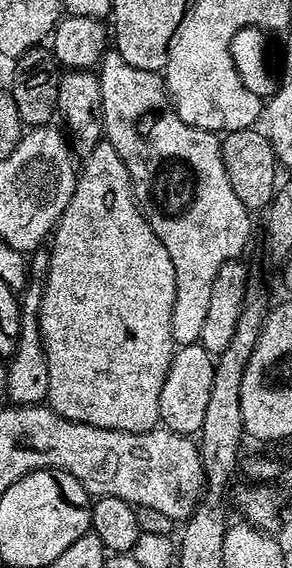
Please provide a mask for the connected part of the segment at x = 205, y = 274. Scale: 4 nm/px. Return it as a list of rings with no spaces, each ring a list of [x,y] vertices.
[[[115,51],[104,54],[99,66],[98,76],[102,87],[102,115],[104,116],[104,137],[126,163],[130,171],[132,189],[136,200],[147,217],[154,235],[162,239],[166,251],[170,251],[170,263],[174,263],[176,298],[172,312],[172,339],[177,346],[195,345],[202,335],[206,311],[210,304],[210,291],[218,271],[227,261],[235,261],[252,237],[250,211],[234,195],[230,178],[222,163],[221,138],[215,133],[190,127],[178,119],[172,98],[166,92],[164,78],[160,73],[142,71],[142,67],[130,67],[126,59]]]

